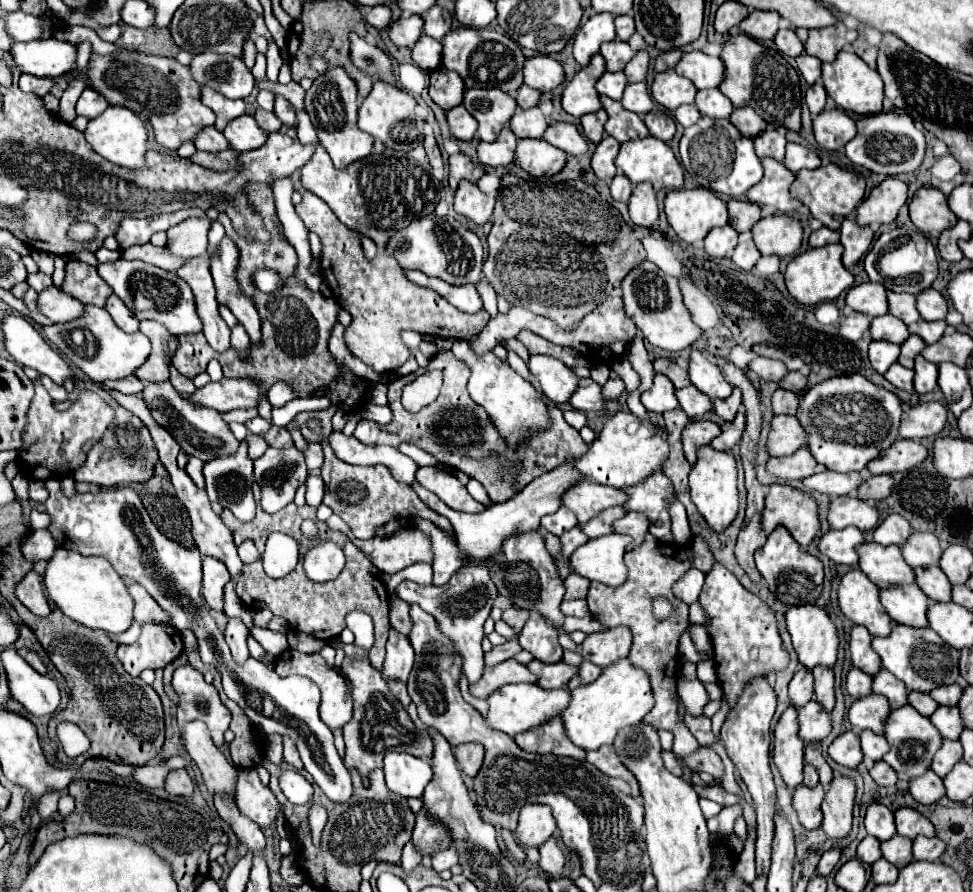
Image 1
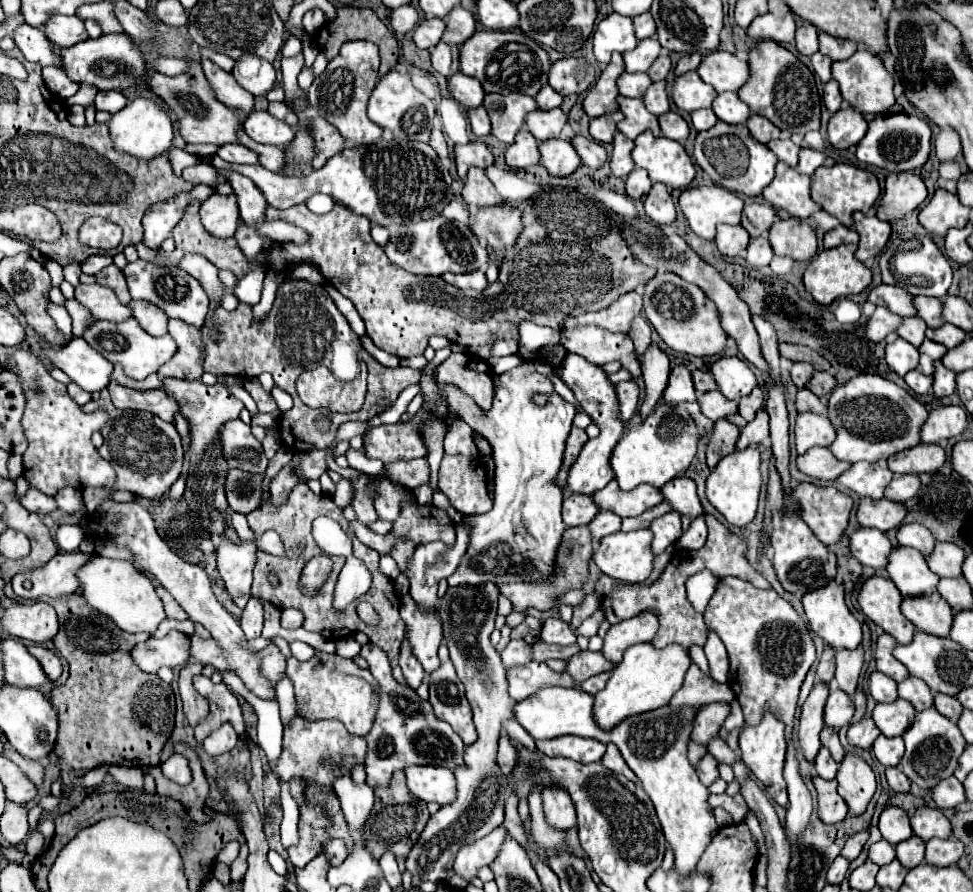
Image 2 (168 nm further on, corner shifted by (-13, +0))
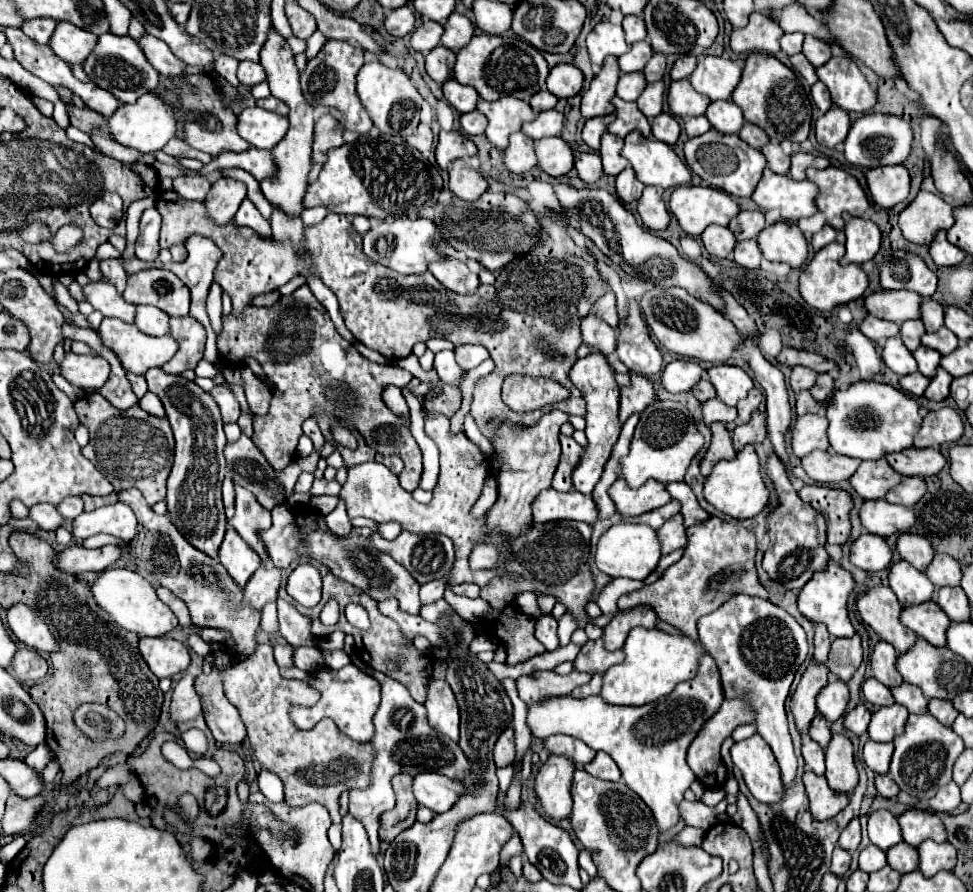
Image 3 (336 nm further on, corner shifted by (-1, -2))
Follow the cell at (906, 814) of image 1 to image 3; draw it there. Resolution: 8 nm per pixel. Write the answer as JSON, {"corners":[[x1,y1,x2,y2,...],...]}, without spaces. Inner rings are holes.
{"corners":[[907,810,899,816,899,824,903,830,903,842,909,846,919,846,923,840,945,842,947,832,941,818,935,812,927,810]]}

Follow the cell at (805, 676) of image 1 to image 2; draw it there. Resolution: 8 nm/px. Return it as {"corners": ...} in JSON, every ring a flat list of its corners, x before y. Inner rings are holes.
{"corners":[[825,648,823,656,821,656,819,664,817,664,815,680,821,682,821,684,829,684,833,680,833,672,835,672,835,650]]}

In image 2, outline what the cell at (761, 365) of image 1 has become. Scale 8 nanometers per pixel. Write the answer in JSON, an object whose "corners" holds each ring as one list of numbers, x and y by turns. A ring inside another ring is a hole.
{"corners":[[793,364,791,368,791,380,797,388,803,388,805,382,811,378,811,374,813,374,813,368,809,364]]}

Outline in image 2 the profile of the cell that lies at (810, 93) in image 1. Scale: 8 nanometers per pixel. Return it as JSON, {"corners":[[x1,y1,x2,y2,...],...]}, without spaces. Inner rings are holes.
{"corners":[[829,80,829,82,825,84,822,98,824,105,827,106,827,110,829,110,831,114,839,110,843,98,841,98,841,92,839,92,839,84,837,84,835,80]]}

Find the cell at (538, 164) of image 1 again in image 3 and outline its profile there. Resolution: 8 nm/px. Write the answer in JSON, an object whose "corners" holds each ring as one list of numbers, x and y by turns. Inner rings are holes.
{"corners":[[561,136,537,140,535,152,539,158,539,168,543,168,553,178,565,176,573,168,573,150]]}

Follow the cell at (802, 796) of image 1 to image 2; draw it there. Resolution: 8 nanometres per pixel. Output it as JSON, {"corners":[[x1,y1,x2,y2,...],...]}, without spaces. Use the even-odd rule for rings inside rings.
{"corners":[[819,776,813,778,819,802,819,818,825,824,837,824,847,816,847,804,837,794,837,780,823,780]]}

